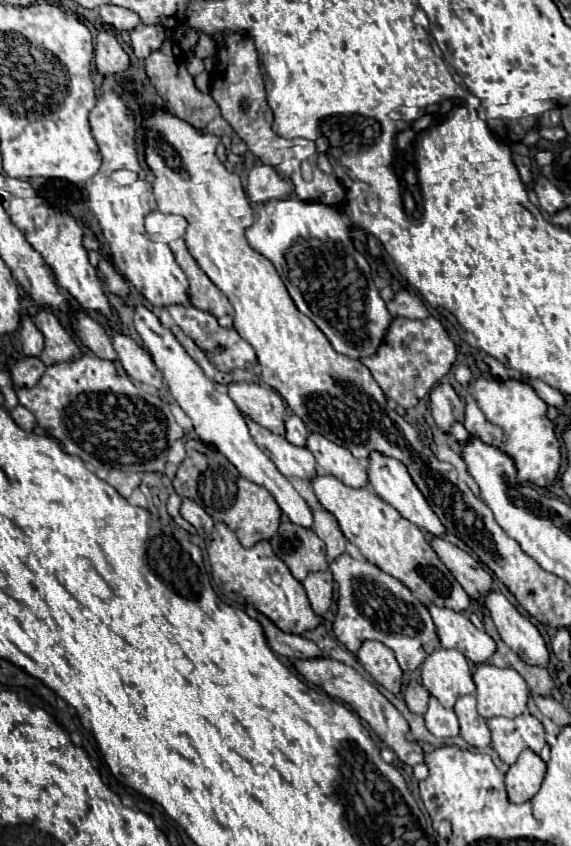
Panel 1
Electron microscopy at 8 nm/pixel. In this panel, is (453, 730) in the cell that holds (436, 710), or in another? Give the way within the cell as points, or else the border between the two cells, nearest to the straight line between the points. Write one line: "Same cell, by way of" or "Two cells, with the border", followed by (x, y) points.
Same cell, by way of (453, 727)

